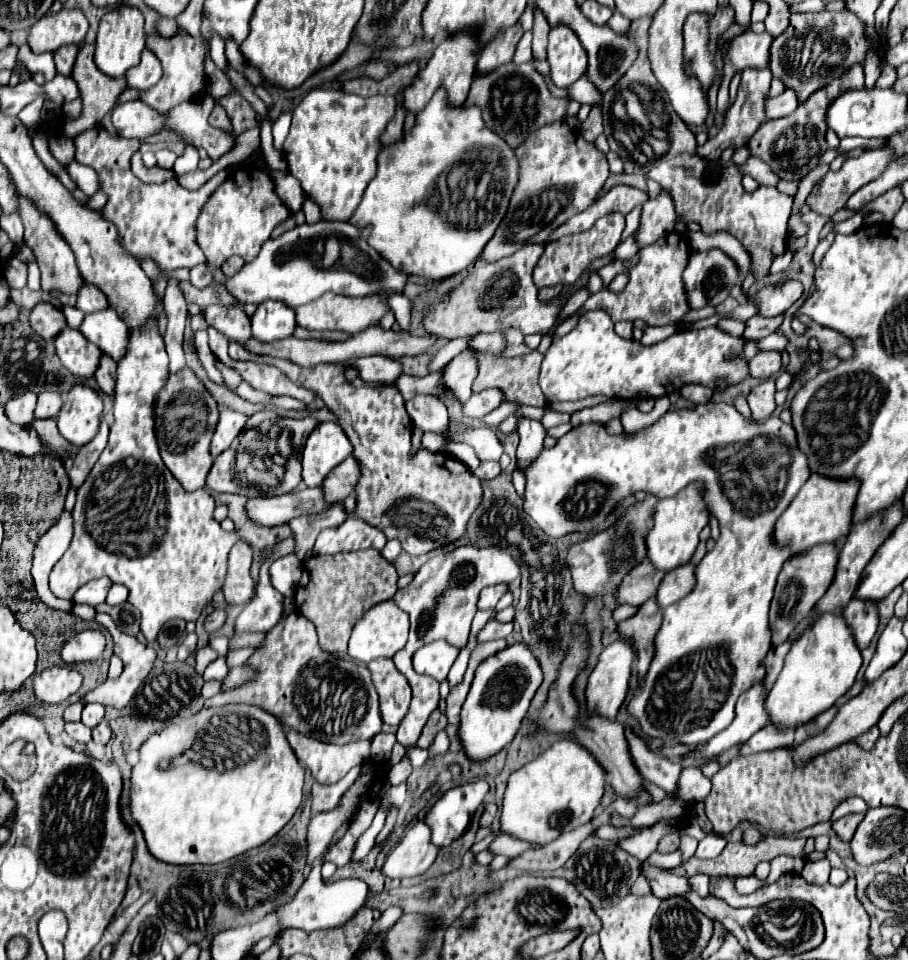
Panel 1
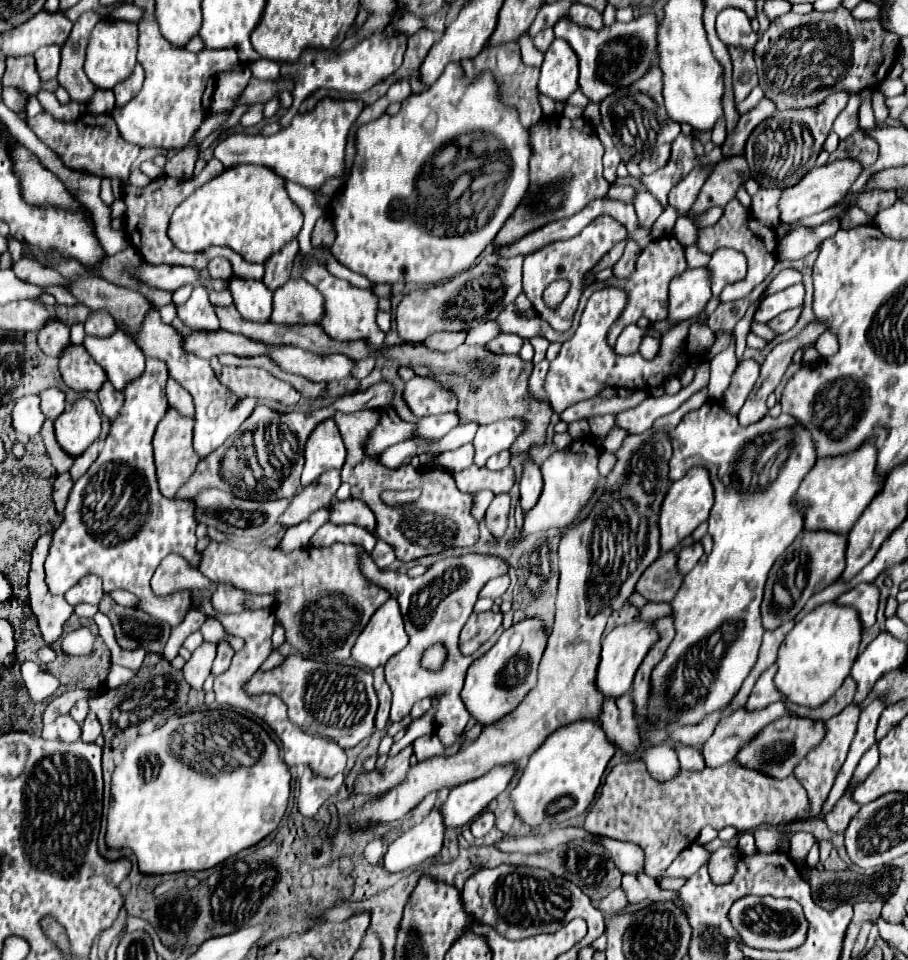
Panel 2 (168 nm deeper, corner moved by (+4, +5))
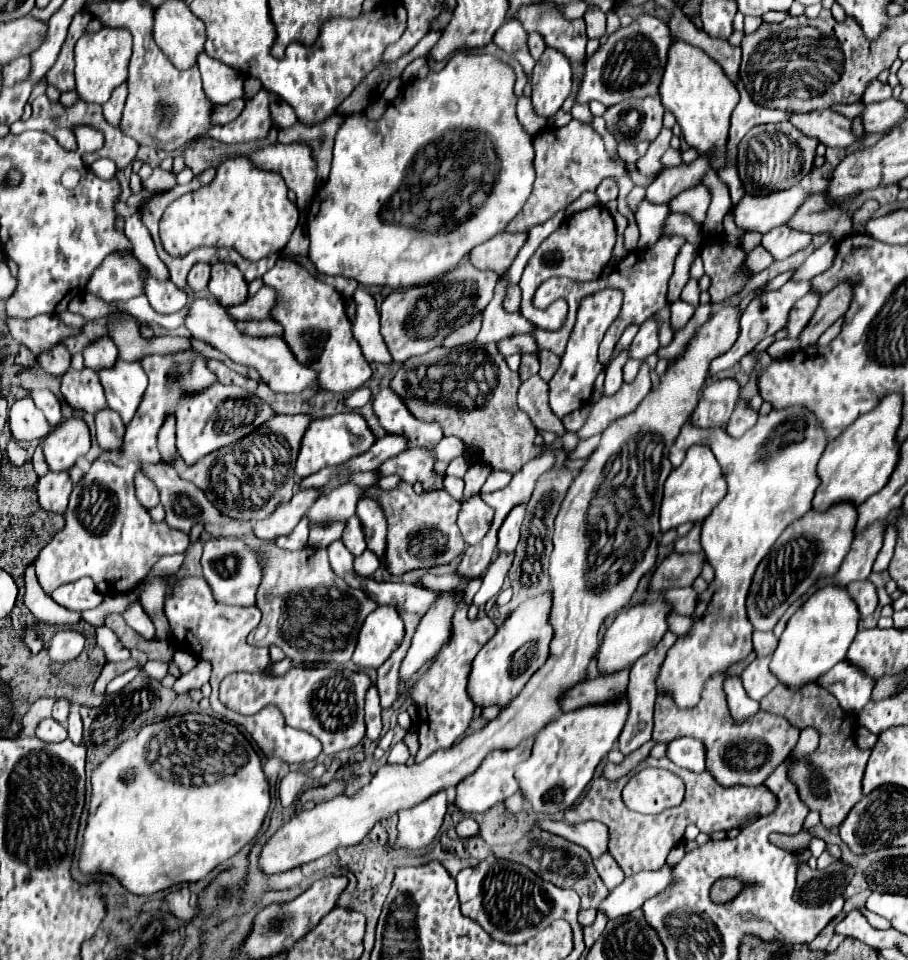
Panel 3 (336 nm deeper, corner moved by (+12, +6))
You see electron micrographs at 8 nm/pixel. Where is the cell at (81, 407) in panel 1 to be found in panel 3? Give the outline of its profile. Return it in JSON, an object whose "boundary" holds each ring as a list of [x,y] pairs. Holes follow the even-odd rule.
{"boundary":[[[78,417],[66,419],[54,427],[42,441],[44,455],[52,471],[68,471],[80,455],[90,449],[90,429],[86,421]]]}

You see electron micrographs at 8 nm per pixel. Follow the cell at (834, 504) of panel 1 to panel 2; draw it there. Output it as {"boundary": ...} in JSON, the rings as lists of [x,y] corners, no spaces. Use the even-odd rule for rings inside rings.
{"boundary":[[[866,440],[856,448],[856,452],[818,458],[816,466],[802,480],[798,494],[800,498],[810,502],[804,516],[806,530],[830,530],[846,534],[856,524],[864,508],[876,496],[876,492],[884,488],[886,478],[876,470],[876,454],[878,452],[874,440]]]}

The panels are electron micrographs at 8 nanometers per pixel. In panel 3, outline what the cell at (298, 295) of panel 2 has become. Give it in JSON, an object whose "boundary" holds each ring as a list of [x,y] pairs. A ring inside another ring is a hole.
{"boundary":[[[262,287],[256,295],[248,297],[242,305],[230,307],[228,313],[236,321],[260,321],[260,319],[270,319],[272,309],[278,303],[278,293],[272,287]]]}

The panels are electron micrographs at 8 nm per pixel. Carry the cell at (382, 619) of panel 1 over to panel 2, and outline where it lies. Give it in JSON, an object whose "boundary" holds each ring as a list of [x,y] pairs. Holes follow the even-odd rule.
{"boundary":[[[390,598],[366,624],[364,632],[358,636],[352,658],[368,670],[384,666],[388,658],[400,652],[408,644],[408,634],[404,630],[404,620],[398,602]]]}

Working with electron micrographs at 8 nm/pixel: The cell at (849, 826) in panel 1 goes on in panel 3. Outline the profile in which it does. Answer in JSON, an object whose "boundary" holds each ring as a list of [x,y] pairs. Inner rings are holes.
{"boundary":[[[778,683],[762,701],[760,709],[786,717],[794,727],[814,727],[820,731],[818,749],[802,761],[796,761],[790,767],[790,779],[796,783],[800,797],[804,803],[820,813],[820,821],[824,827],[838,827],[850,809],[862,799],[860,783],[866,769],[866,761],[870,751],[860,751],[856,747],[856,719],[852,719],[838,703],[836,697],[820,687],[818,683],[808,683],[804,691],[788,691],[782,683]]]}

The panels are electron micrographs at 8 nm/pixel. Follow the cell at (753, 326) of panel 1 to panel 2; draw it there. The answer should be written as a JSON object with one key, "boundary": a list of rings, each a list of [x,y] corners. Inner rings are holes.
{"boundary":[[[800,306],[800,308],[792,308],[792,310],[788,310],[788,312],[782,312],[782,314],[776,316],[774,320],[770,320],[768,326],[770,326],[776,334],[784,334],[784,332],[788,332],[788,330],[798,322],[800,314],[802,314],[802,306]]]}

